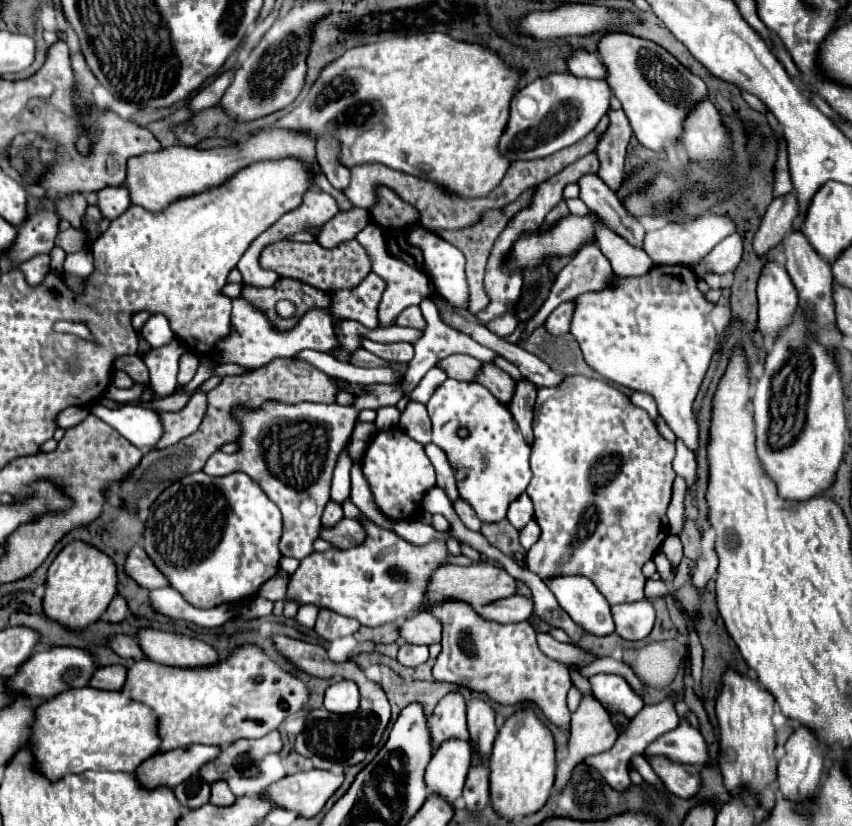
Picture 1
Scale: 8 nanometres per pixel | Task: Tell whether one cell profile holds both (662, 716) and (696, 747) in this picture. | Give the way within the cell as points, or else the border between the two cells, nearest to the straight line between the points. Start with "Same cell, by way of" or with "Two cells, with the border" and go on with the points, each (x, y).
Two cells, with the border (644, 755), (646, 748), (654, 740), (670, 733), (679, 726), (681, 718), (675, 709), (677, 698)

